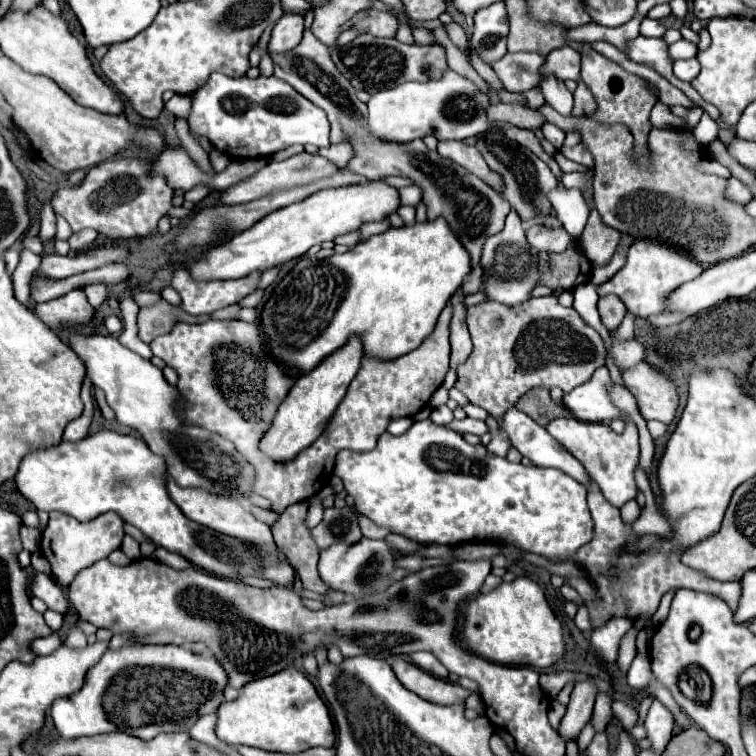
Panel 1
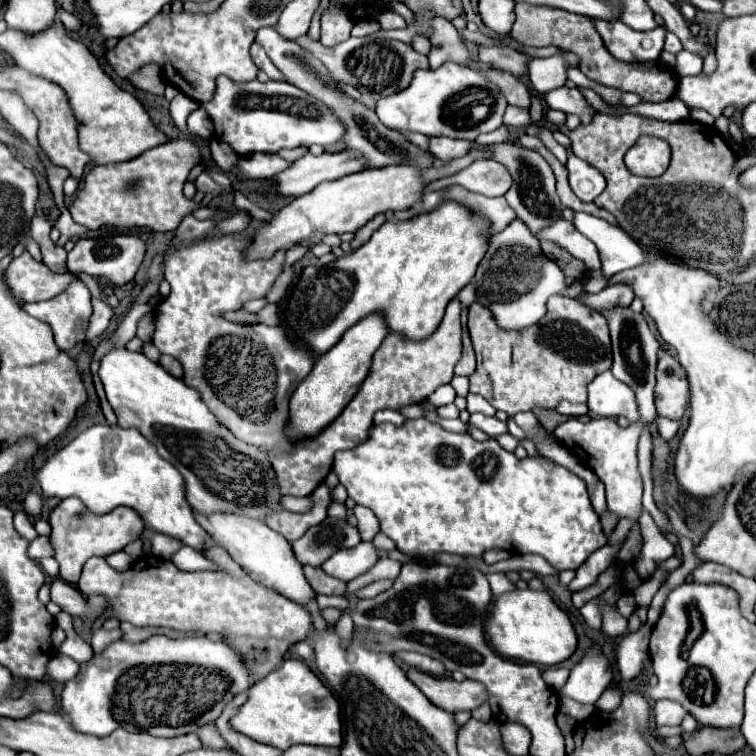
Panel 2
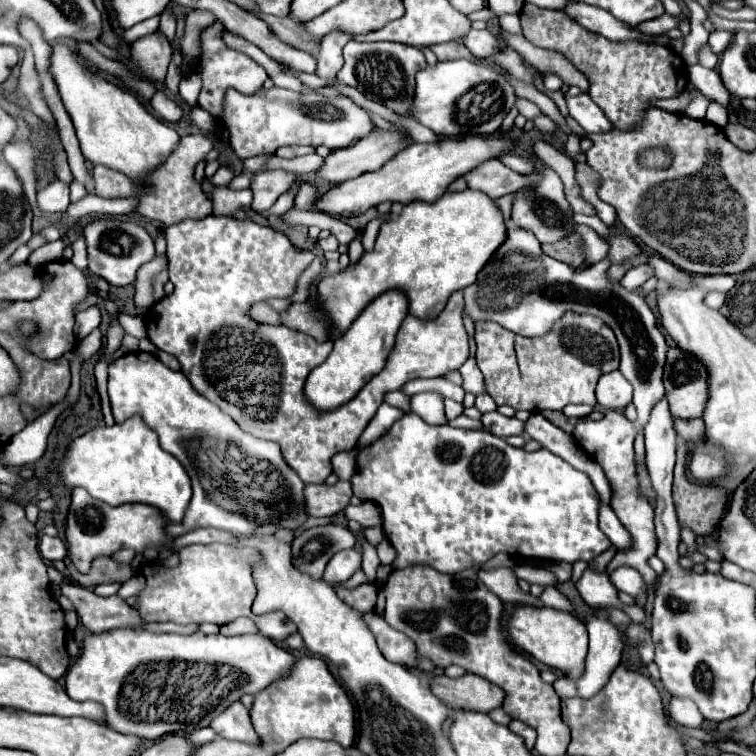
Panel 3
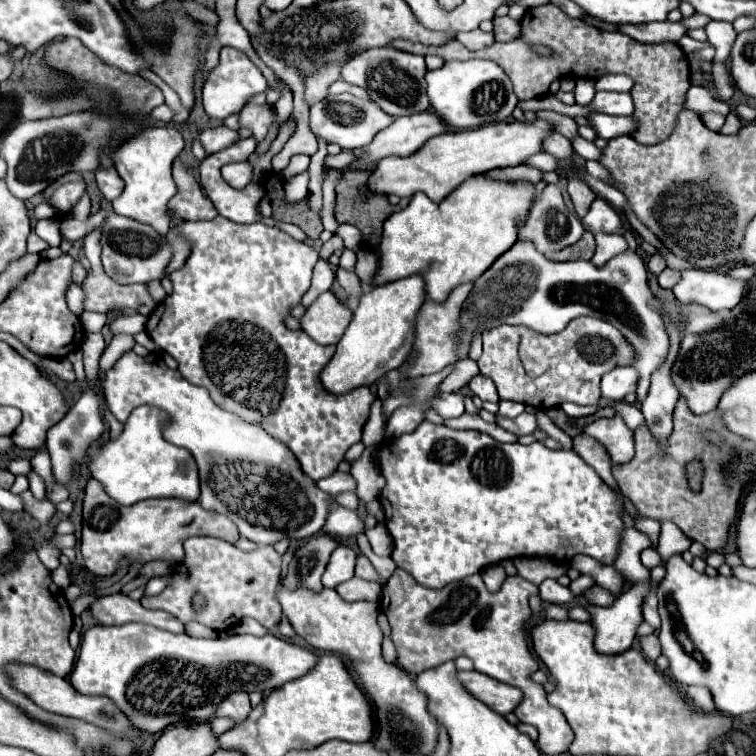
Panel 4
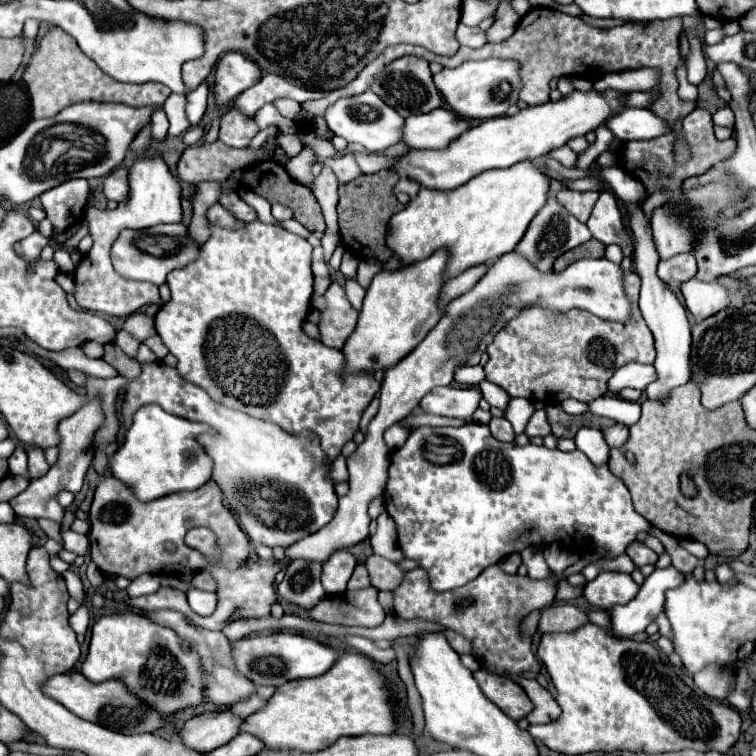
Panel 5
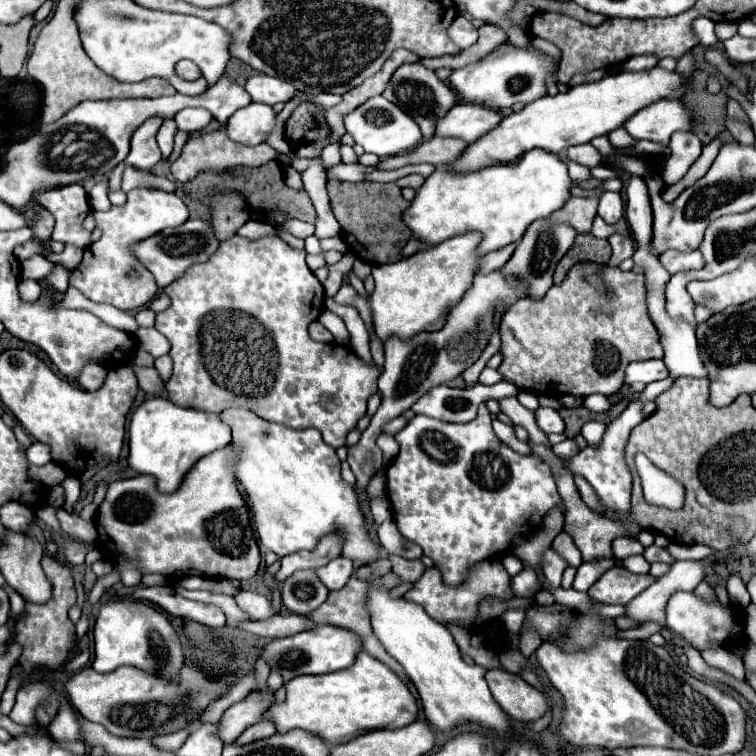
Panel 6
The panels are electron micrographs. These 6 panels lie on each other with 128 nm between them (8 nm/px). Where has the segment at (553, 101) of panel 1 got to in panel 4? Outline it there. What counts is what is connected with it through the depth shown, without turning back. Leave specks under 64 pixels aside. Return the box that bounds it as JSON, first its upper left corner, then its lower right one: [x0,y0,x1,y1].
[576,80,638,140]

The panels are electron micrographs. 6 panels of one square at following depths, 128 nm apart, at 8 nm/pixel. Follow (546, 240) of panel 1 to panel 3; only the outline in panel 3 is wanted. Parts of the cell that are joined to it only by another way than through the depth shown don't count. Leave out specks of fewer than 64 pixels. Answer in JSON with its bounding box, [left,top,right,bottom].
[576,226,608,264]

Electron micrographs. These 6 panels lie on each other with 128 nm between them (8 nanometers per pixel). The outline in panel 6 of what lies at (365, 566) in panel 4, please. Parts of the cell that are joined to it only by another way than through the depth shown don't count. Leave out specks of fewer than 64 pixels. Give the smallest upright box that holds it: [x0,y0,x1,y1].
[390,556,424,582]

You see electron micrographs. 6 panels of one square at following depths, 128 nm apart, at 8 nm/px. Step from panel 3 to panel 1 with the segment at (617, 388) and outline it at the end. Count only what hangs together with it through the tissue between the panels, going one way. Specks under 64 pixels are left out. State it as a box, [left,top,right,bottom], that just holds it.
[564,366,634,424]

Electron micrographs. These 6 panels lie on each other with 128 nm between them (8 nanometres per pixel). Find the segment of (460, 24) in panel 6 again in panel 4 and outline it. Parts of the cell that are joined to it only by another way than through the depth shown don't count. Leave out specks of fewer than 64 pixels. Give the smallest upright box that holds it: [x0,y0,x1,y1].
[456,28,494,50]

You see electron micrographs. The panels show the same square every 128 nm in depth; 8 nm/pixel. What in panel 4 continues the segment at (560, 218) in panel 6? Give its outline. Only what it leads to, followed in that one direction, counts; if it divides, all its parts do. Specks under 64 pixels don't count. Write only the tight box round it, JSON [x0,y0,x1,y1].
[566,176,596,218]

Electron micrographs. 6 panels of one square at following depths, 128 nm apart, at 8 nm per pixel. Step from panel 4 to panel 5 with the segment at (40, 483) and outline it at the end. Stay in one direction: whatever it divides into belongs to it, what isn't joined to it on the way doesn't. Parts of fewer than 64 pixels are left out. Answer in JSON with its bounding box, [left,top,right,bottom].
[28,448,48,478]

